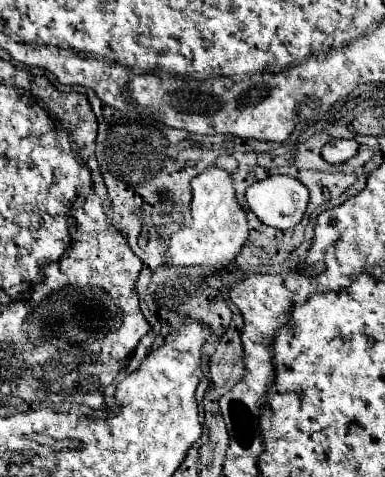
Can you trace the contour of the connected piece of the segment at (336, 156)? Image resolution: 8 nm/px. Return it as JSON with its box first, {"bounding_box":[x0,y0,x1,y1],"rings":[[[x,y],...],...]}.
{"bounding_box":[321,139,359,165],"rings":[[[331,139],[323,147],[321,155],[327,163],[339,165],[339,163],[345,163],[347,159],[351,159],[357,153],[357,149],[359,149],[359,143],[355,139]]]}

